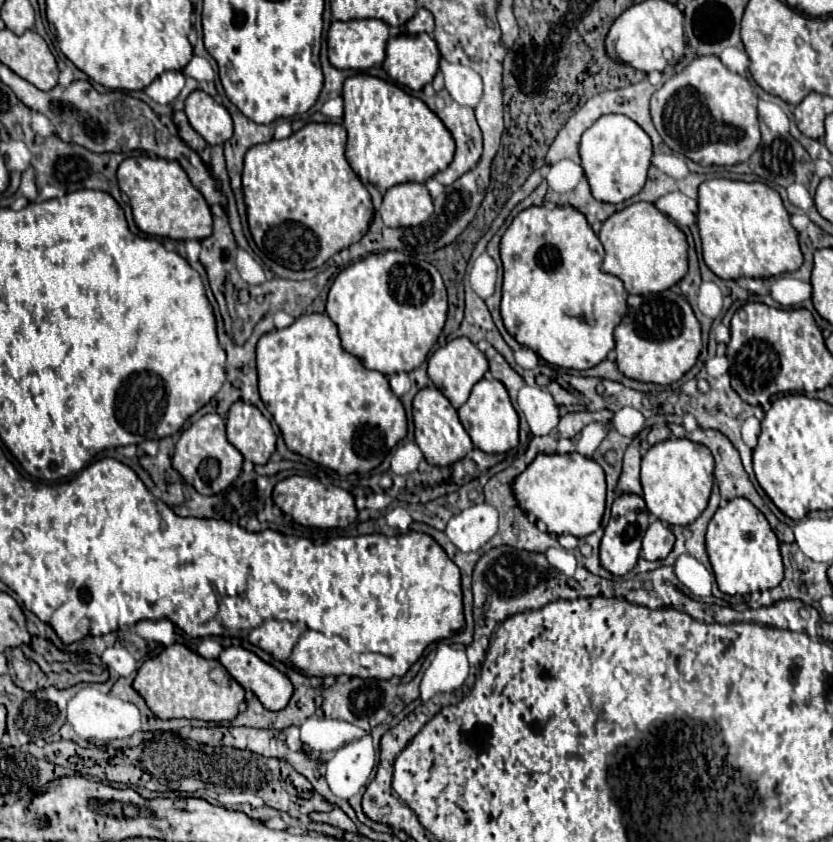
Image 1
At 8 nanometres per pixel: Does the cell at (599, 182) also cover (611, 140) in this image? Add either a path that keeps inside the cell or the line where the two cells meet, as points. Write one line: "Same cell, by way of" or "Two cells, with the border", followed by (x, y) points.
Same cell, by way of (605, 161)

